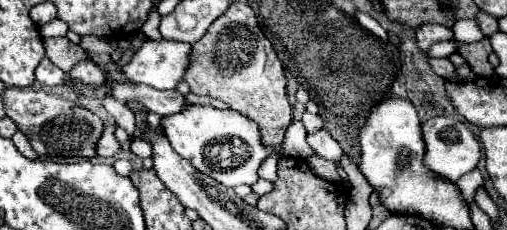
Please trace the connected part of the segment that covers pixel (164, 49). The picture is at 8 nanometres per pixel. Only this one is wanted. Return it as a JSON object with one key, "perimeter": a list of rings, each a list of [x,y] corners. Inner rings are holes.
{"perimeter":[[[147,40],[137,54],[121,68],[121,74],[135,84],[147,84],[157,90],[175,88],[189,66],[189,44],[171,40]]]}

